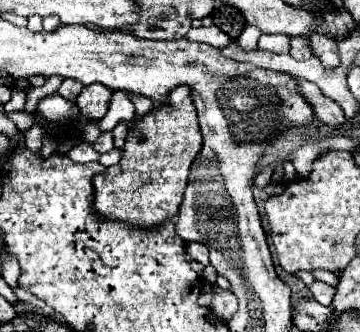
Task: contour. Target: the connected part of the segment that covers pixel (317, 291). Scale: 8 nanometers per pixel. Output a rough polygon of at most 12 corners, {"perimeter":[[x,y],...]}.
{"perimeter":[[315,282],[311,290],[319,304],[333,302],[337,292],[333,286]]}

